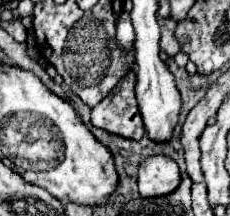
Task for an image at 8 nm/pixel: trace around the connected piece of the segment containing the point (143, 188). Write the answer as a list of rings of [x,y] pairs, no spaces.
[[[148,156],[138,168],[140,196],[166,196],[180,184],[178,164],[170,156]]]

